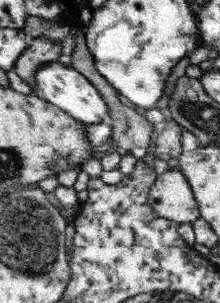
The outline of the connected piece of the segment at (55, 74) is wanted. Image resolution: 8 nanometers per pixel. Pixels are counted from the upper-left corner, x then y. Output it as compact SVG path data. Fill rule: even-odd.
M51 62L37 72L39 95L58 108L65 110L70 116L84 122L86 125L104 123L109 119L109 106L100 90L80 71L70 64Z

